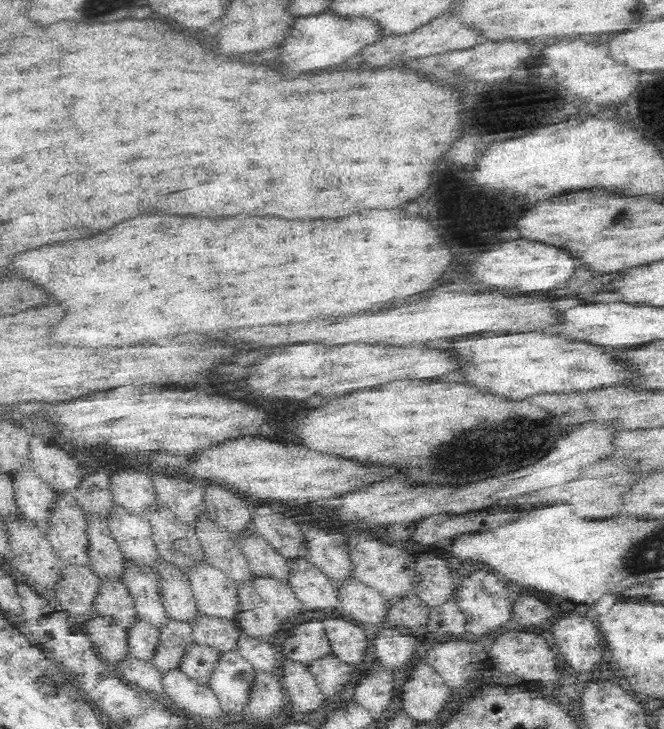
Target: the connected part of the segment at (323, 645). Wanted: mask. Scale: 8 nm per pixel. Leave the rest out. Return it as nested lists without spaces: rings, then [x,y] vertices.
[[[321,615],[285,630],[281,644],[283,659],[292,659],[306,667],[333,655]]]

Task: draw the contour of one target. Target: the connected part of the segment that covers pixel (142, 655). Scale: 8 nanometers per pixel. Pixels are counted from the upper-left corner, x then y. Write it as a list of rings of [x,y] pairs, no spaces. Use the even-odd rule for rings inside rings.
[[[138,621],[129,632],[129,654],[138,661],[152,664],[160,646],[160,629]]]

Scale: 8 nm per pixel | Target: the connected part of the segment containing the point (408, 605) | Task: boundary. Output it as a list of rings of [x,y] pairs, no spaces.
[[[416,593],[391,602],[390,614],[387,624],[401,630],[402,634],[420,634],[422,630],[428,630],[426,626],[430,618],[430,607],[424,604]]]

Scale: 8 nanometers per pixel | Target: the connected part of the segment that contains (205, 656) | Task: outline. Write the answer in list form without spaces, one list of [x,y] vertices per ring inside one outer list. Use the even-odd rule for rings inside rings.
[[[194,643],[184,655],[179,670],[195,684],[209,688],[221,655],[216,649]]]

